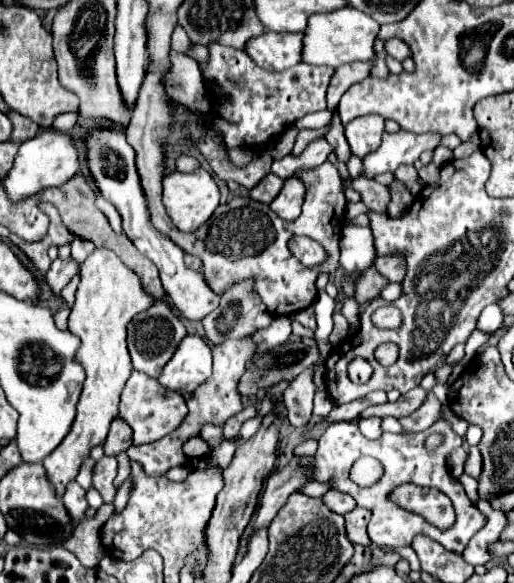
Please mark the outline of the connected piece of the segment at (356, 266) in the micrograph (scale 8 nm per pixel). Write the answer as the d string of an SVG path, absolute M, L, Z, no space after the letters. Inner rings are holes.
M349 222L343 228L339 246L341 246L341 268L343 268L341 290L345 297L353 297L358 277L351 279L349 274L365 272L373 264L373 258L375 258L375 244L373 244L371 228Z

